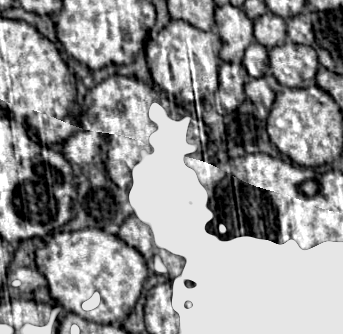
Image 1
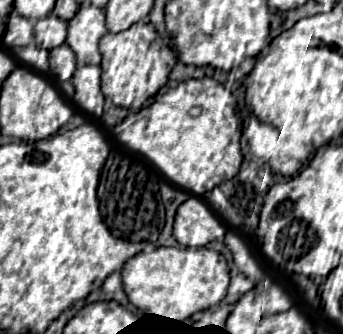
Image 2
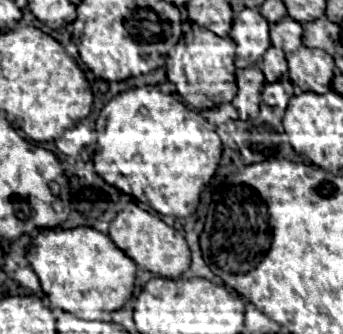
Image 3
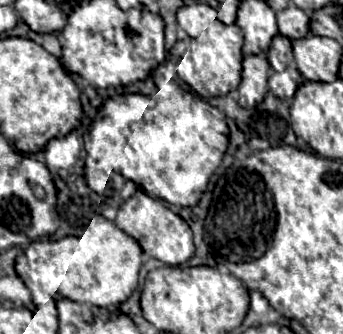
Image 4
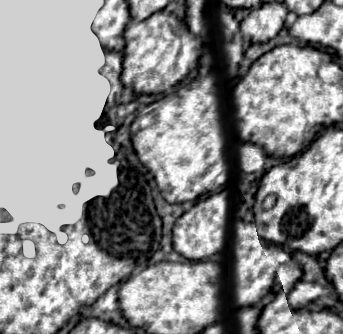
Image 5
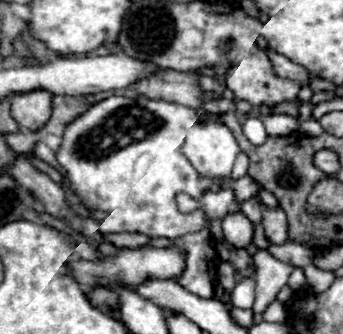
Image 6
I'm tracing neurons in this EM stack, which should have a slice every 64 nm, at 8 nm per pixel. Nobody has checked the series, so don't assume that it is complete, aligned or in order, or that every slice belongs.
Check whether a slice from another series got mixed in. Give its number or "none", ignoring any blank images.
6

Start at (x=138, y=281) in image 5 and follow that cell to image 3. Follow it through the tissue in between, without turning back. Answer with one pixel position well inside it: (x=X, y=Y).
(x=193, y=316)

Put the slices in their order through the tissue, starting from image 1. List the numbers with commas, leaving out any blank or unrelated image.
1, 2, 4, 5, 3

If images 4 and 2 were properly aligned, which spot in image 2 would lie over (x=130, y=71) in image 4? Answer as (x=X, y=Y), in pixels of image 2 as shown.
(x=197, y=56)

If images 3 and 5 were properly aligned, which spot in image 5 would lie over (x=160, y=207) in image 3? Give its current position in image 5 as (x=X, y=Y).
(x=195, y=192)

